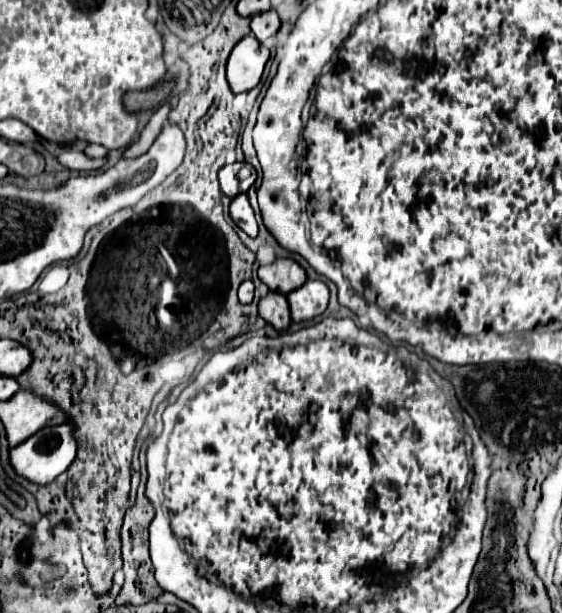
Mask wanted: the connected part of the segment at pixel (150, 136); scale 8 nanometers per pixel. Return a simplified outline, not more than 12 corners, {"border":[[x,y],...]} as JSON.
{"border":[[149,121],[123,157],[138,157],[160,134],[165,121]]}

